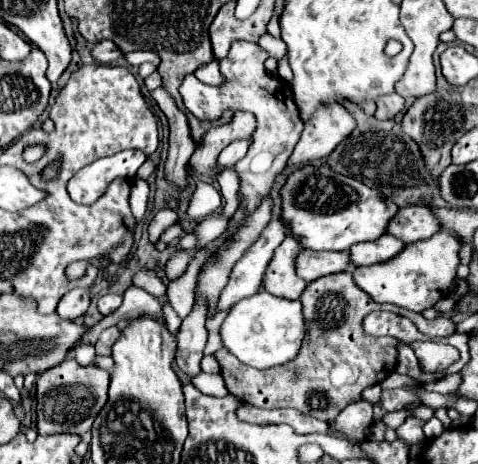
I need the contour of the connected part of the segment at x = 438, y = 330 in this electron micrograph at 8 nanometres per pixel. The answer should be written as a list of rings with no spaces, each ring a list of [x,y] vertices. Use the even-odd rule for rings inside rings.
[[[407,311],[405,317],[417,319],[417,329],[421,333],[427,333],[429,337],[445,337],[445,335],[451,335],[455,331],[455,323],[447,317],[437,317],[433,321],[427,321],[421,313],[413,313],[413,311]]]

